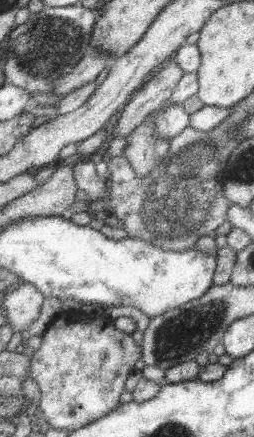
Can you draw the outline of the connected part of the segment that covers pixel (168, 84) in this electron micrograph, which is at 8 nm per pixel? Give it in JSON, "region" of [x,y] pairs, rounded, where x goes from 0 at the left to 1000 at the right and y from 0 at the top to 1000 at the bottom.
{"region":[[[677,135],[626,153],[591,188],[543,206],[480,252],[441,302],[445,316],[504,316],[661,229],[717,172],[717,158]]]}

